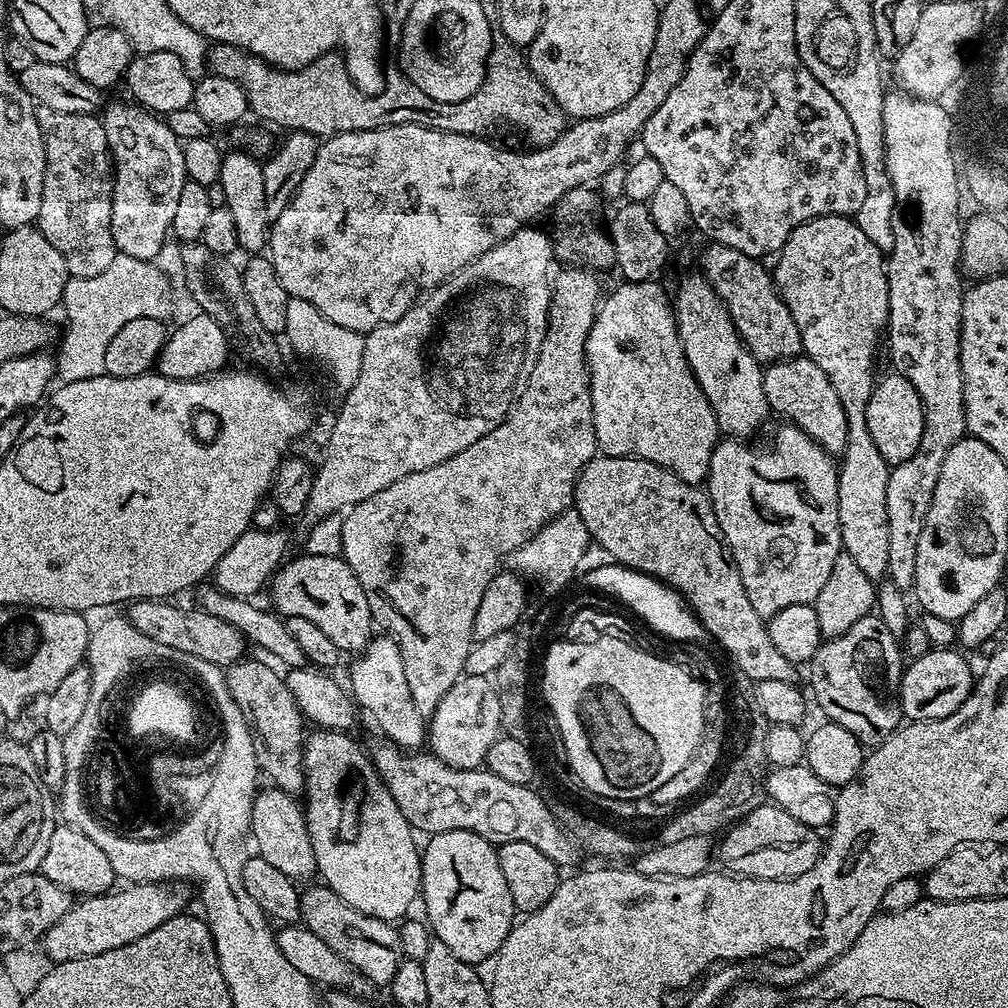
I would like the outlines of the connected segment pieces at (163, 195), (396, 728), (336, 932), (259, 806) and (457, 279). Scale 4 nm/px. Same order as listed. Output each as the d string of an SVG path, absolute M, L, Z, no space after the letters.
M127 103L106 106L100 116L113 162L111 234L121 255L153 261L171 233L182 186L188 181L184 149L167 121Z
M387 634L373 635L363 652L349 670L352 679L350 691L359 707L372 715L372 720L385 732L391 743L405 750L420 750L426 744L426 718L414 706L410 698L410 685L406 683L406 670L402 670L402 654L392 637Z
M316 882L308 887L300 893L300 915L304 927L318 934L338 958L346 958L346 962L350 962L350 966L374 986L391 985L402 959L399 931L389 921L370 918L370 914L354 910L354 906L342 902L342 898L323 883Z
M275 786L261 787L257 791L252 803L252 822L250 825L250 840L256 843L255 851L266 862L270 862L277 870L282 870L290 879L297 882L303 880L311 881L317 875L316 859L314 858L314 846L310 846L310 834L308 833L308 821L304 819L304 809L298 803L295 795L283 792L281 788Z
M525 226L519 228L510 238L506 238L500 244L495 244L486 254L474 258L462 270L458 270L449 280L439 284L423 298L416 301L402 318L398 318L392 324L378 326L372 332L365 335L365 349L362 350L362 370L358 370L358 382L350 391L343 393L344 405L328 432L328 445L324 448L324 461L320 468L314 472L314 486L310 490L310 502L306 502L302 517L305 525L311 526L328 515L343 513L353 508L358 502L366 502L366 498L374 498L378 490L386 490L386 486L394 486L398 478L406 478L406 474L414 474L418 470L430 470L430 466L438 466L454 454L462 454L466 446L474 446L478 438L490 434L500 423L507 418L509 412L515 408L522 390L526 390L526 382L530 382L530 370L534 370L534 362L540 353L540 347L544 336L548 333L548 307L552 305L552 293L550 291L550 272L548 267L554 264L553 241L549 233L543 232L540 226Z

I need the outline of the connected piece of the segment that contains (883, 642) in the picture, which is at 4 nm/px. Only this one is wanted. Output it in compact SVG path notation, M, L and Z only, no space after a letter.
M870 614L866 618L854 622L854 626L850 626L850 630L846 630L846 634L836 636L832 640L824 640L806 668L808 680L812 683L812 692L816 695L817 706L828 715L825 717L831 723L850 730L850 734L854 734L854 738L858 738L861 744L865 746L881 744L902 724L900 710L902 663L900 664L900 656L902 657L901 645L894 638L894 634L890 634L890 630L886 630L886 622L882 622L879 615L876 614Z

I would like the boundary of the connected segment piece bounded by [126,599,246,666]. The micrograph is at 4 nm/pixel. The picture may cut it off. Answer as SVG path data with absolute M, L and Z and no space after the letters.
M133 600L127 605L126 619L138 630L138 634L146 634L161 646L170 646L174 650L182 650L182 654L194 654L194 658L202 658L206 662L214 662L221 666L235 664L245 655L245 641L237 628L230 622L222 622L222 618L214 618L214 614L206 614L199 607L175 608L175 603L163 600Z

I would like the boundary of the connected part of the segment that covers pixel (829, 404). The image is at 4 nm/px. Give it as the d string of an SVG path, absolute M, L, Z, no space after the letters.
M806 355L791 356L789 360L777 360L763 369L762 390L766 394L766 402L773 413L776 412L787 423L802 430L818 446L822 446L829 454L843 453L846 446L846 410L842 410L842 402L838 402L838 390L822 374L819 366Z

